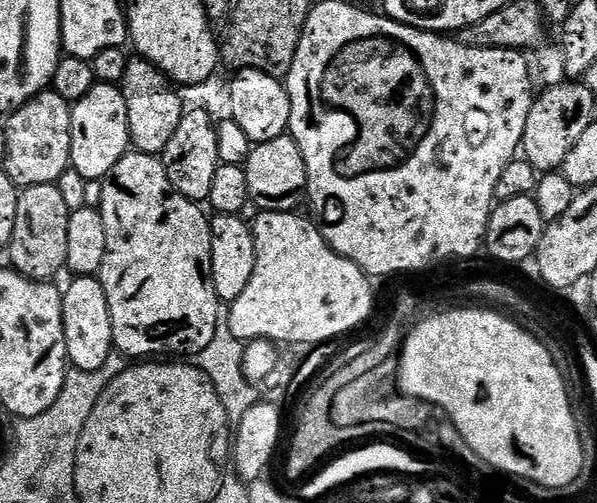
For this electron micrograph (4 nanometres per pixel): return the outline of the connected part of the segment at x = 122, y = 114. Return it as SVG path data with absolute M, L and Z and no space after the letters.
M96 83L93 89L72 105L71 114L71 167L85 180L104 180L115 164L129 151L129 123L127 102L116 84Z

